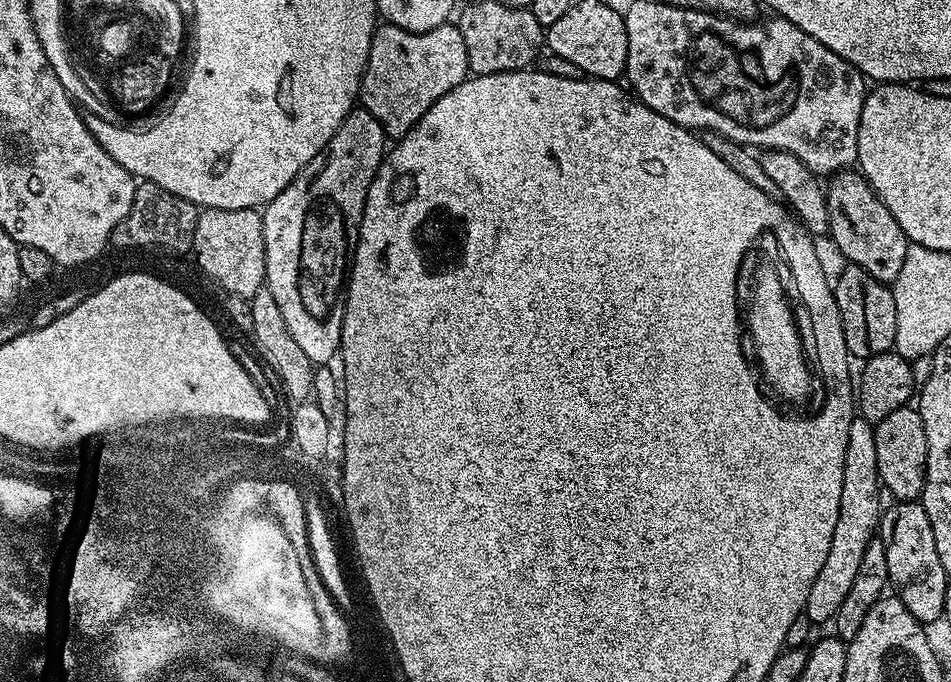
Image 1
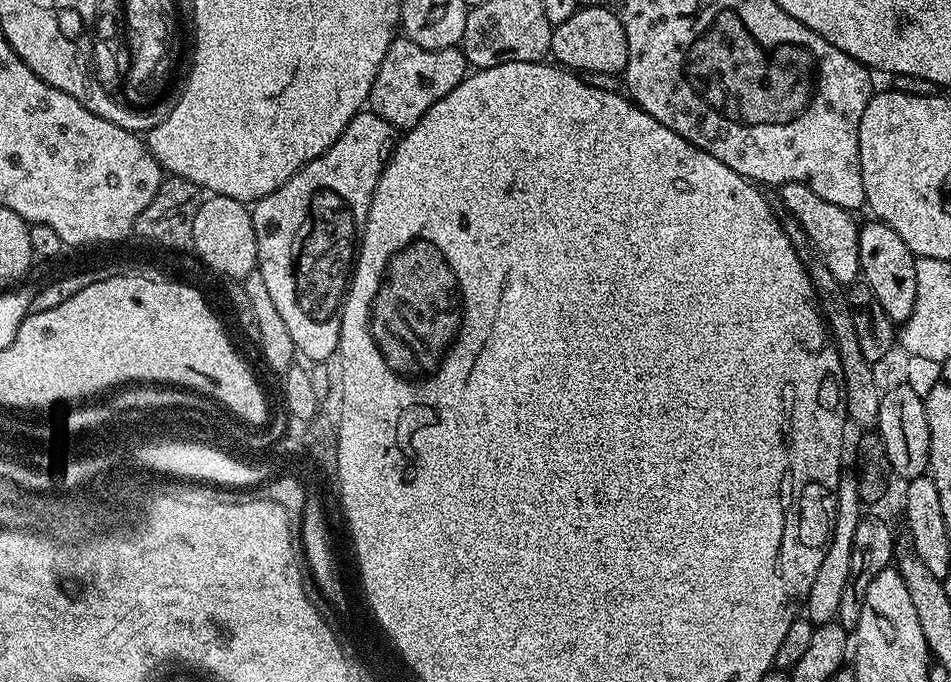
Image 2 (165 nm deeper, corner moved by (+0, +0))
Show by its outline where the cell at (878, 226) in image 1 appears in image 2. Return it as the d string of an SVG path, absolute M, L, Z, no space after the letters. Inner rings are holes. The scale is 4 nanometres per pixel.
M879 222L864 224L860 229L858 238L858 254L860 255L860 274L863 283L874 290L874 298L882 302L882 310L894 322L903 322L910 318L914 310L914 293L918 290L918 270L916 269L917 257L912 251L890 230L890 226Z

